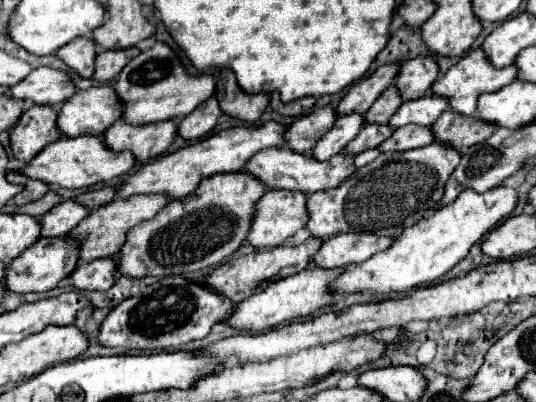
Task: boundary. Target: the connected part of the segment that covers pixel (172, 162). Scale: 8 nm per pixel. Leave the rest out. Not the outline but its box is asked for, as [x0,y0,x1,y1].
[116,122,286,200]

